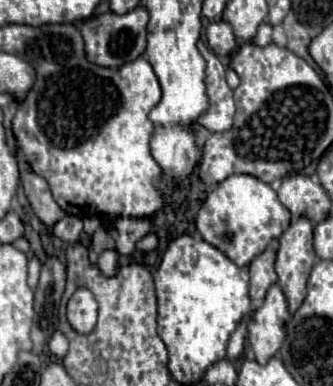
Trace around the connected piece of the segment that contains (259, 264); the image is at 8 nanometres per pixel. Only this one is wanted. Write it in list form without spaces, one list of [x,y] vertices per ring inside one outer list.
[[[273,240],[263,254],[259,254],[251,264],[249,264],[249,296],[251,300],[263,300],[265,292],[271,284],[277,282],[277,274],[273,270],[275,264],[275,254],[277,254],[277,242]]]

